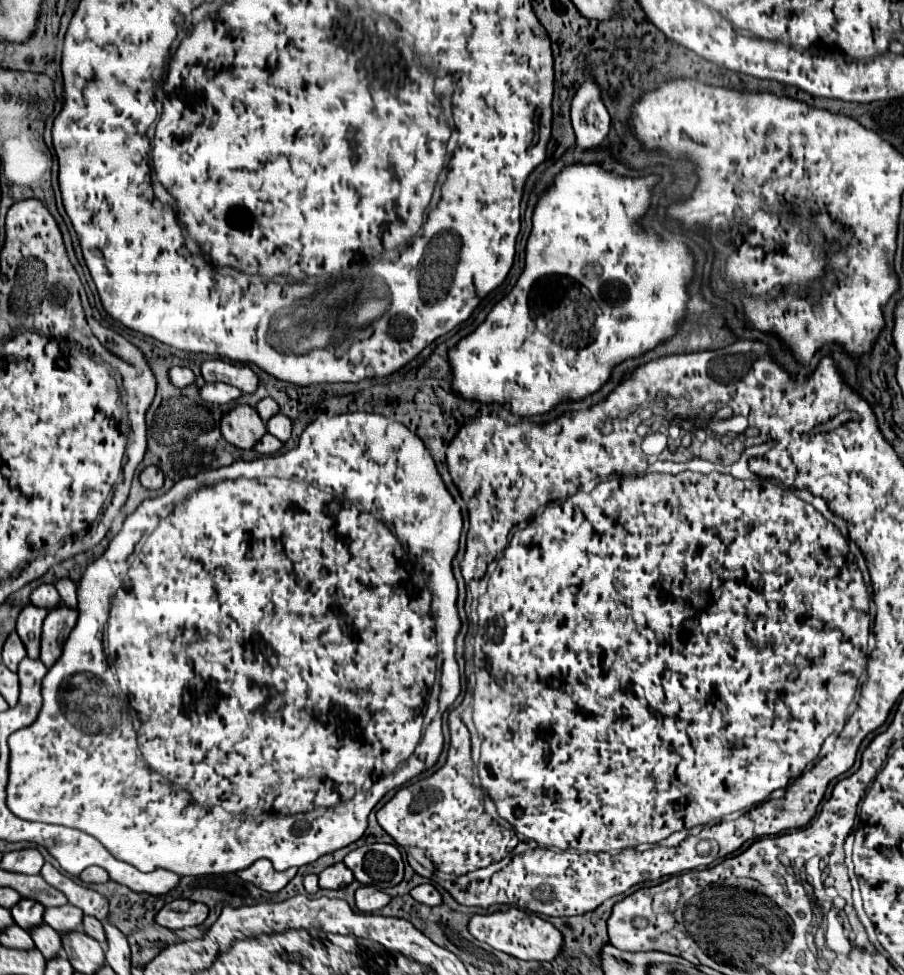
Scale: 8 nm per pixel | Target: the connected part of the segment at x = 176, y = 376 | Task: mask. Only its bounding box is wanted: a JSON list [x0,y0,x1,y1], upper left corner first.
[170,367,194,387]

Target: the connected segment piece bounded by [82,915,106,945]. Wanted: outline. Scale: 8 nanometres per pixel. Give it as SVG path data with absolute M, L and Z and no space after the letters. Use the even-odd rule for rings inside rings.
M84 917L84 933L86 935L90 935L92 939L96 939L98 943L102 943L102 945L106 945L106 935L104 935L104 927L102 927L102 923L98 921L98 919L94 919L94 917Z

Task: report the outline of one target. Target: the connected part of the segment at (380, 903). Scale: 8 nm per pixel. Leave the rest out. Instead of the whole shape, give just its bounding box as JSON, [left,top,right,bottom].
[356,885,390,913]

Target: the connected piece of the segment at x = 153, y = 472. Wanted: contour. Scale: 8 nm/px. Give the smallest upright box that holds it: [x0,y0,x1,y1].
[140,467,164,491]

